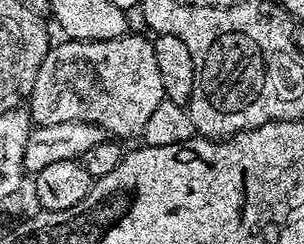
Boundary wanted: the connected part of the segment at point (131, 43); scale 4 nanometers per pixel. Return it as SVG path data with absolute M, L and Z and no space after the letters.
M126 34L111 40L62 39L62 44L54 43L39 74L35 78L29 108L38 125L59 122L104 121L104 116L134 116L138 125L144 126L155 114L155 110L165 99L163 74L159 70L159 58L153 49L153 40Z

